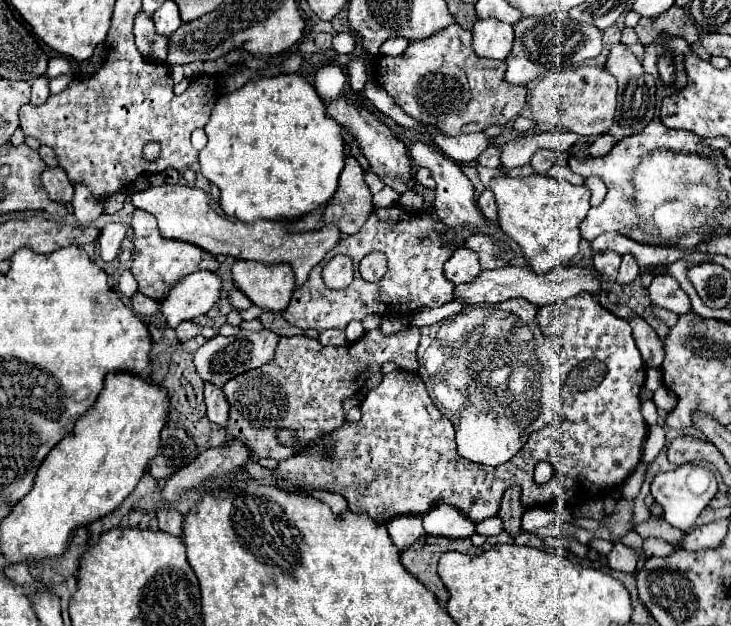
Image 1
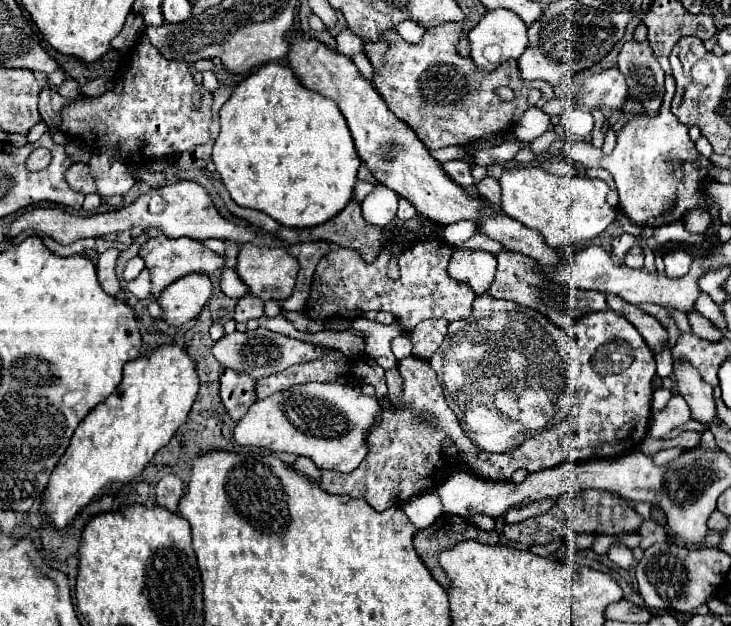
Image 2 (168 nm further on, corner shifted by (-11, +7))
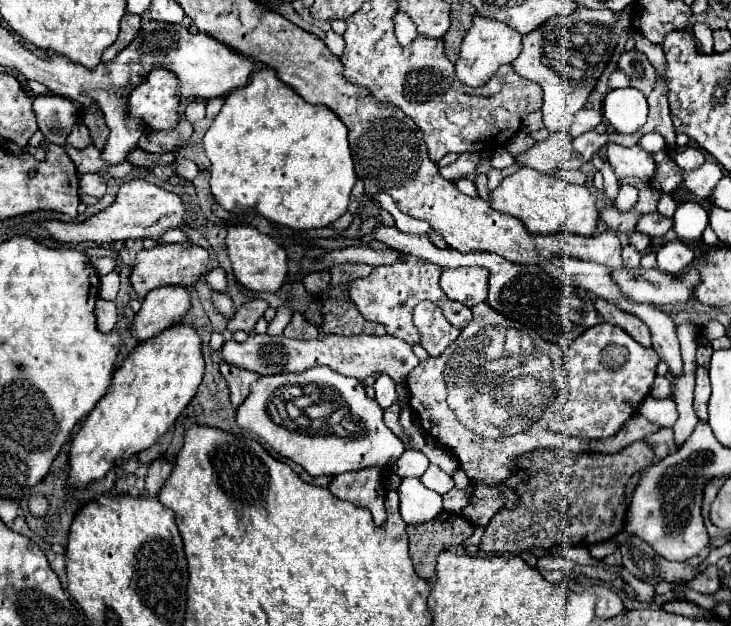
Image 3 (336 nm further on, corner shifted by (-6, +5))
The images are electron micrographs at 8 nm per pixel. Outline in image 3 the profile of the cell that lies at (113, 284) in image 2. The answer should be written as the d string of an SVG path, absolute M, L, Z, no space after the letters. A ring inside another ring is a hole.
M98 299L96 301L96 323L98 323L98 329L102 333L110 333L116 325L118 320L116 304L113 301L104 301L104 299Z

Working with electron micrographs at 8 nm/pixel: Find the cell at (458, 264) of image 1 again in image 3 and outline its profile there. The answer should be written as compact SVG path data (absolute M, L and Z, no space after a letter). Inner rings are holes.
M484 267L444 269L440 277L440 287L448 299L460 301L466 307L474 307L486 301L488 271Z

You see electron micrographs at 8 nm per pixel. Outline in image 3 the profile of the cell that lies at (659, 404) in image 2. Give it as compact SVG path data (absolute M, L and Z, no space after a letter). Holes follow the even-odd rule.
M656 377L650 393L652 393L656 399L670 397L670 379L668 379L668 377Z

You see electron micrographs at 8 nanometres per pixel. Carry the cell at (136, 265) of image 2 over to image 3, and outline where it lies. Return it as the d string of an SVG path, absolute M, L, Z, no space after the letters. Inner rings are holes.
M116 271L100 277L100 299L114 301L118 295L118 285L120 285L120 279L118 279Z

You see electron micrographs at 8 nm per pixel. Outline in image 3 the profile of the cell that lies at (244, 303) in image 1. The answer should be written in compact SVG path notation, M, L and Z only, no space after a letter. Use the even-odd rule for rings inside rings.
M214 267L206 273L206 283L210 285L210 289L214 291L226 291L226 273L220 267Z

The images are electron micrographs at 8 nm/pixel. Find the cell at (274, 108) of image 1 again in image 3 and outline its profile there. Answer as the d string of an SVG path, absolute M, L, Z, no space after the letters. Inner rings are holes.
M270 67L252 73L250 83L234 89L212 127L204 137L206 157L210 159L210 193L226 211L234 207L256 207L268 221L294 231L328 227L348 209L348 199L358 181L348 145L348 129L336 115L322 105L306 103L292 87L282 83Z

